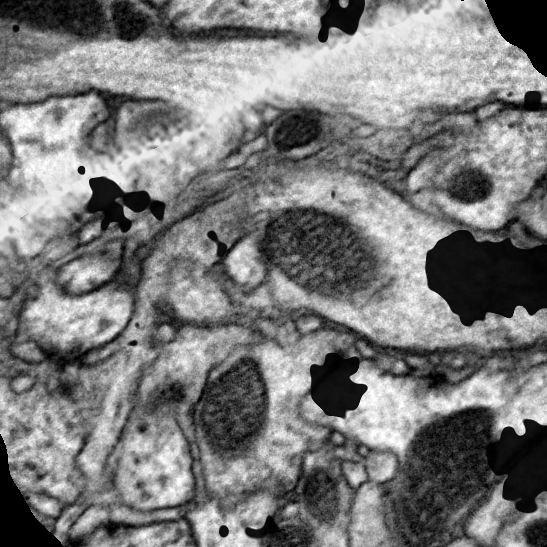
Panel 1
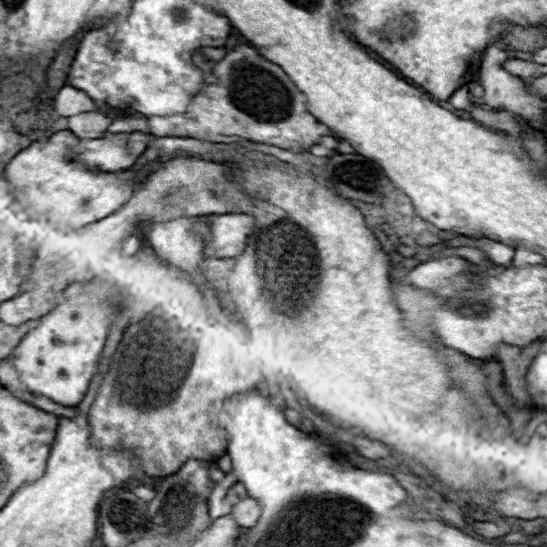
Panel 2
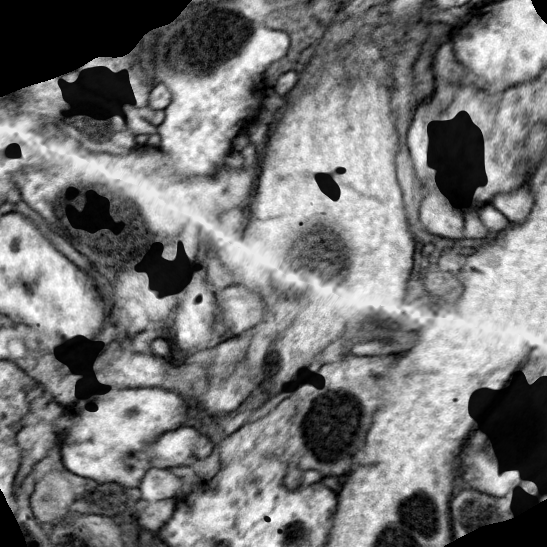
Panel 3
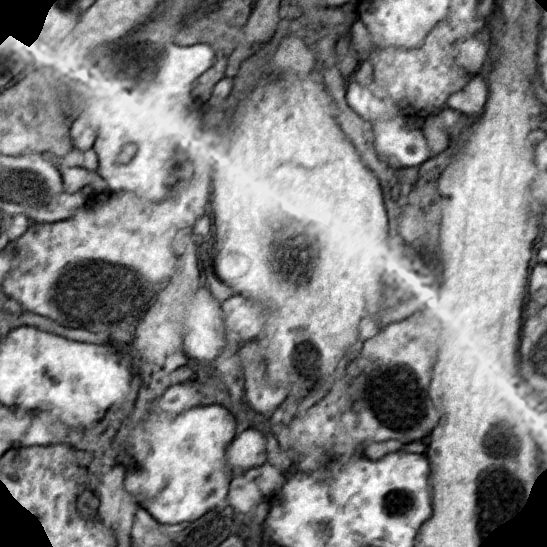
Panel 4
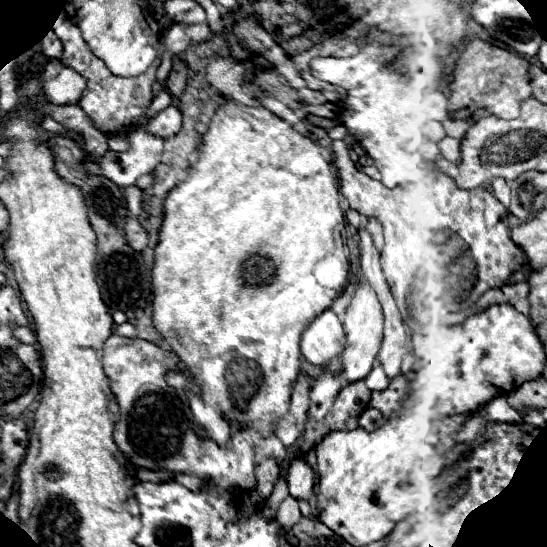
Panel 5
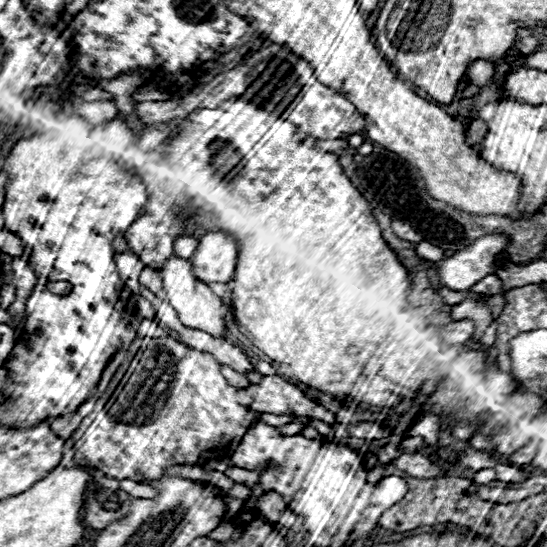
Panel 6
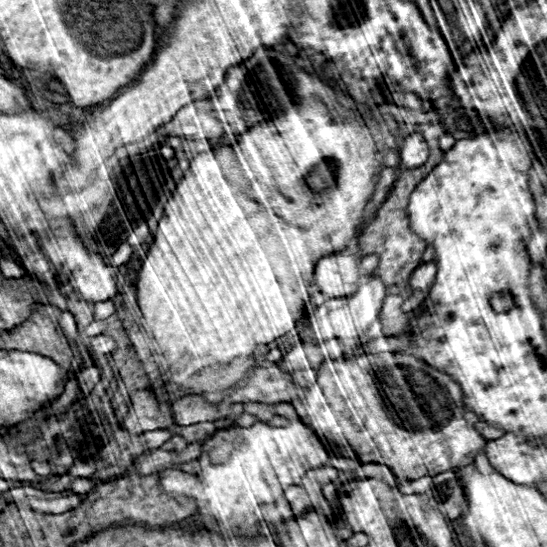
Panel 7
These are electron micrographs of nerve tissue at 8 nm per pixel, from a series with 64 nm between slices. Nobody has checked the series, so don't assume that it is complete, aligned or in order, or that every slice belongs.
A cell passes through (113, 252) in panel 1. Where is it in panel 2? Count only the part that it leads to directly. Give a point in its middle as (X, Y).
(137, 145)

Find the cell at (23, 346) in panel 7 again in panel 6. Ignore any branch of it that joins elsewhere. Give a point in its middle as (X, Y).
(528, 310)

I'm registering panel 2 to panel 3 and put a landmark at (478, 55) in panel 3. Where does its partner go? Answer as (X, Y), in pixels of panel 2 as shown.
(543, 368)

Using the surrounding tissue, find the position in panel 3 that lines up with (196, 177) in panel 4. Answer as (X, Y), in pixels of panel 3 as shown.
(243, 169)

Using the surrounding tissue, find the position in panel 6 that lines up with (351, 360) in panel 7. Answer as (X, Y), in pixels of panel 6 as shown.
(188, 353)

